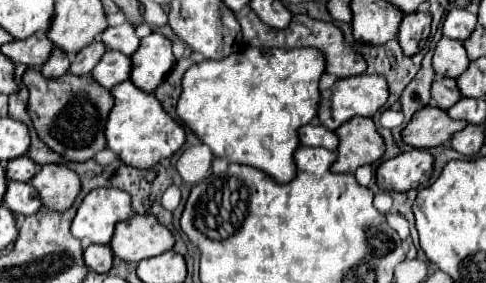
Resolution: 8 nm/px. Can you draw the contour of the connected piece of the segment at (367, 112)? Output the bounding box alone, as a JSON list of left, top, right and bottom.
[319,75,389,131]

